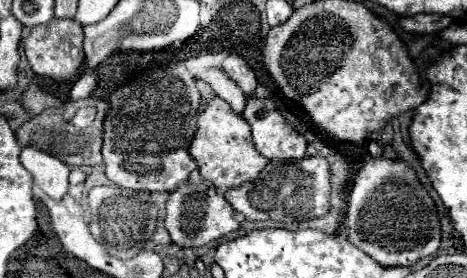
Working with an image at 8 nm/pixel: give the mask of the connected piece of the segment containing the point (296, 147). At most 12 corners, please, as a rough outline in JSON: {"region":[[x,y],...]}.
{"region":[[250,97],[244,119],[268,161],[306,157],[274,103]]}

